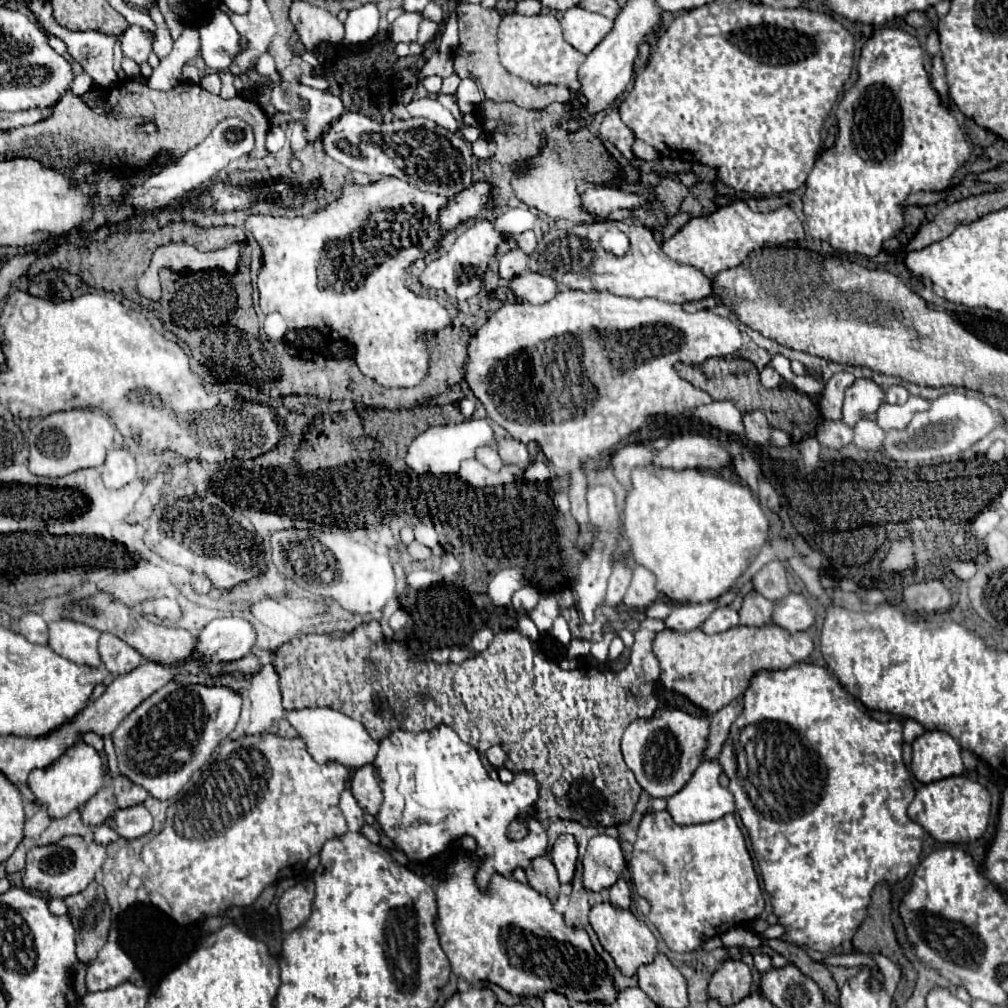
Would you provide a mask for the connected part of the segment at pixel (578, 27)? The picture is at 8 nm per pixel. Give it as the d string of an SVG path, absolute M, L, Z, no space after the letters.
M579 6L565 10L561 18L565 40L583 54L589 54L605 38L611 26L613 26L613 20L601 14L583 10Z

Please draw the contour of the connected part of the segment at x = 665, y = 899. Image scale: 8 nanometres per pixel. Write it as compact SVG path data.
M667 810L647 812L639 822L637 840L633 844L627 868L639 896L643 896L651 904L651 910L647 914L649 922L659 930L667 948L673 952L699 950L707 938L719 936L737 924L755 920L765 906L759 880L753 870L753 860L747 852L745 838L735 814L727 814L705 824L679 826L673 822Z

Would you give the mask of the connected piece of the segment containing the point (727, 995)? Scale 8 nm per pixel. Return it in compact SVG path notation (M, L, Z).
M725 960L709 980L709 996L717 998L723 1006L739 1002L753 988L751 970L743 960Z

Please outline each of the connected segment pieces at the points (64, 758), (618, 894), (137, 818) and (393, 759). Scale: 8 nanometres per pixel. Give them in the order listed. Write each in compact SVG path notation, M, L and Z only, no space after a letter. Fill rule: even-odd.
M77 740L53 764L41 770L33 770L27 778L27 786L33 792L35 802L47 808L49 818L63 818L69 812L81 808L83 802L87 802L105 784L105 776L107 776L105 772L107 772L107 766L103 756L87 742Z
M623 878L617 880L609 888L609 902L615 908L629 908L629 904L631 904L631 890L629 890L629 886L627 886L627 882Z
M137 804L137 806L131 806L131 808L123 808L123 810L117 810L109 820L107 820L107 826L111 826L115 832L119 832L123 838L127 840L133 840L133 838L141 838L145 836L151 826L153 826L153 816L151 812L143 806L143 804Z
M439 726L431 732L393 730L385 740L379 742L379 754L373 766L379 778L379 786L385 794L385 800L377 814L377 822L383 828L383 832L397 844L397 848L401 848L411 860L429 860L441 854L453 840L459 840L463 834L469 834L477 840L477 856L483 862L477 874L477 882L481 888L485 888L491 880L491 874L499 872L505 878L511 878L517 866L527 868L533 858L547 852L547 828L539 820L529 820L529 834L523 840L507 838L507 826L521 812L533 812L533 806L539 798L537 780L531 778L531 774L515 774L515 780L511 784L491 780L481 764L479 752L467 746L449 726Z

